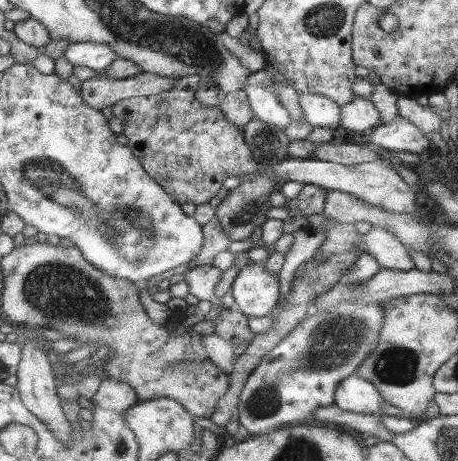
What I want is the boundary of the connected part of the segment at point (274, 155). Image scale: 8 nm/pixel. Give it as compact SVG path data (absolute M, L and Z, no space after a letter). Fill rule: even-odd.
M255 117L244 127L244 137L251 146L254 158L264 166L291 158L289 148L292 141L284 129L276 125Z

